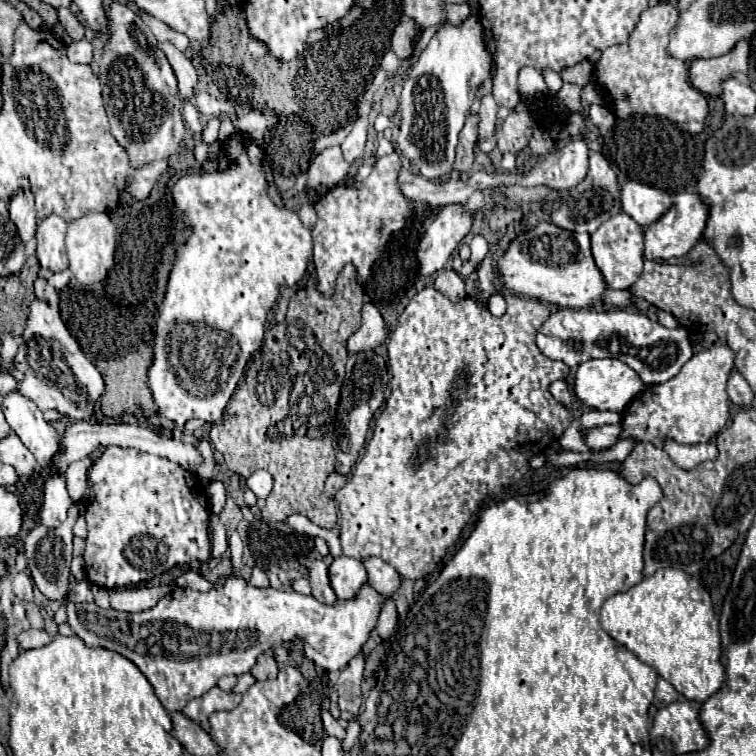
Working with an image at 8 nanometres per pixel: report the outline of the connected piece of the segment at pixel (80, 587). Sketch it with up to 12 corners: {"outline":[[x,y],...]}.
{"outline":[[87,581],[71,589],[73,599],[83,603],[93,601]]}

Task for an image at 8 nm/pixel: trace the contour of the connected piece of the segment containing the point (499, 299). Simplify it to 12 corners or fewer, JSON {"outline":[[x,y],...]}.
{"outline":[[491,295],[487,301],[489,311],[495,317],[506,312],[503,295]]}

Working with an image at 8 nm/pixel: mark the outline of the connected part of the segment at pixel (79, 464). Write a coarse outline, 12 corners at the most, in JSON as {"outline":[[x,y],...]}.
{"outline":[[91,459],[67,467],[67,491],[79,501],[87,491]]}

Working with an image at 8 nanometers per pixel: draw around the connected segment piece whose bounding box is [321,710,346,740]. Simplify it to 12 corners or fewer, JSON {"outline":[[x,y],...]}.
{"outline":[[327,710],[321,712],[325,732],[343,740],[346,731]]}

